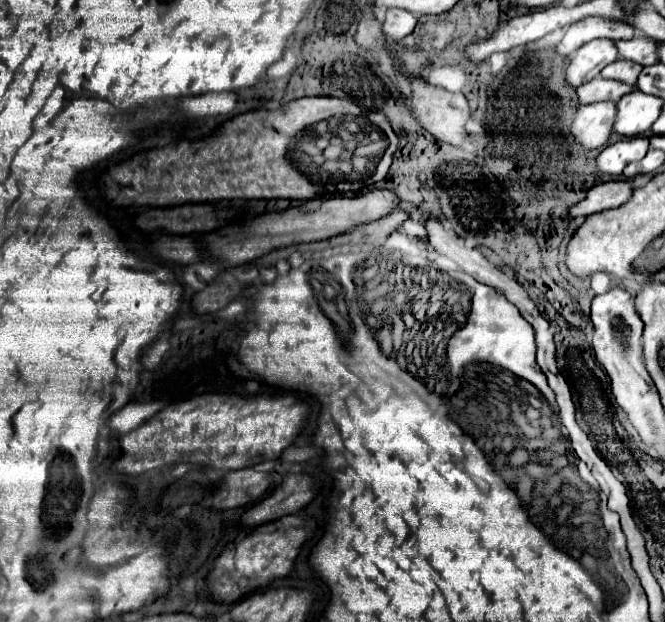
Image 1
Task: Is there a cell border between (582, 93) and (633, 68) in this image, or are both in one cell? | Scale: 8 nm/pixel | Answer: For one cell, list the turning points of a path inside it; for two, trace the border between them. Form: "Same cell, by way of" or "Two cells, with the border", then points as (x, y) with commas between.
Two cells, with the border (600, 76), (603, 77), (603, 79), (610, 79), (615, 80), (616, 82), (626, 83), (628, 86), (636, 86)

